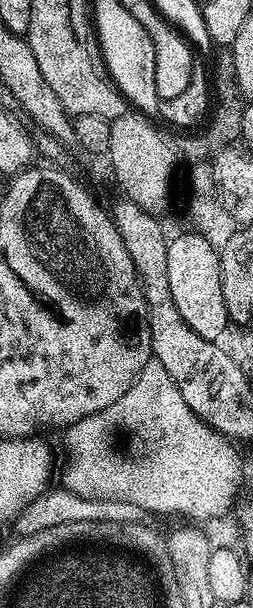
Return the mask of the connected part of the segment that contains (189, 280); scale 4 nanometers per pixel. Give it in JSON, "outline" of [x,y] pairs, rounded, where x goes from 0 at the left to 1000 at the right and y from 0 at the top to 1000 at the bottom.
{"outline":[[[779,380],[711,383],[664,398],[664,438],[672,439],[672,485],[704,518],[798,558],[866,563],[885,539],[905,539],[893,492],[877,492],[877,452],[870,451],[870,418],[862,410],[818,398]]]}

